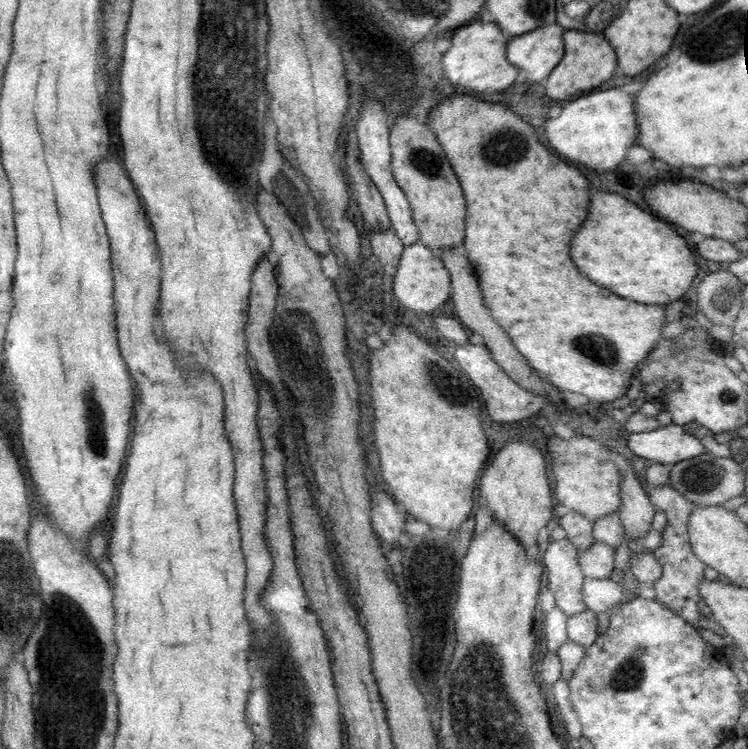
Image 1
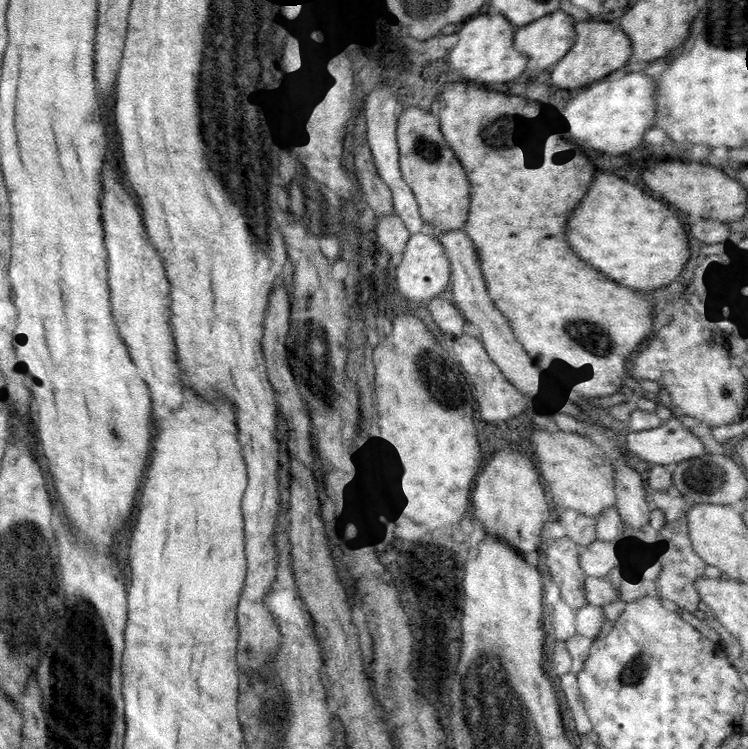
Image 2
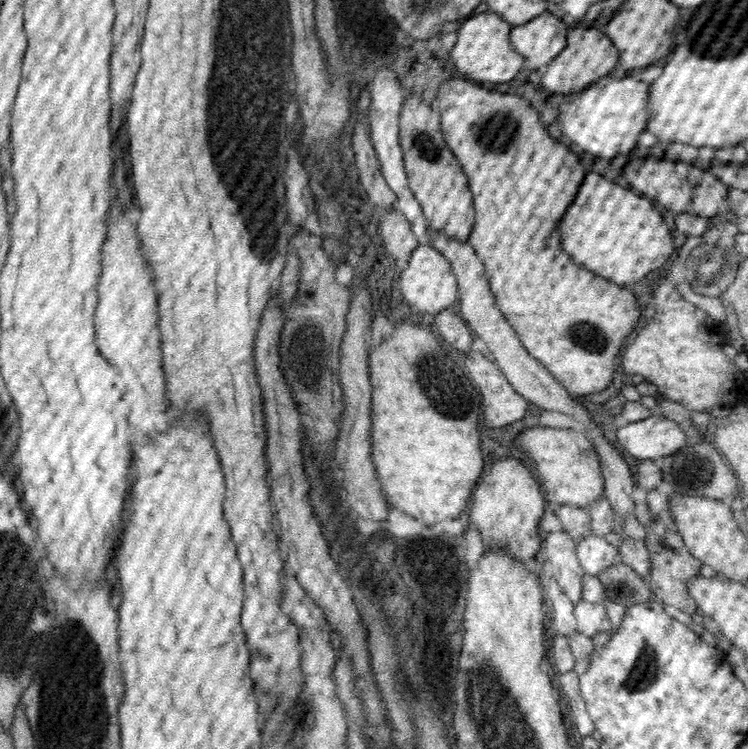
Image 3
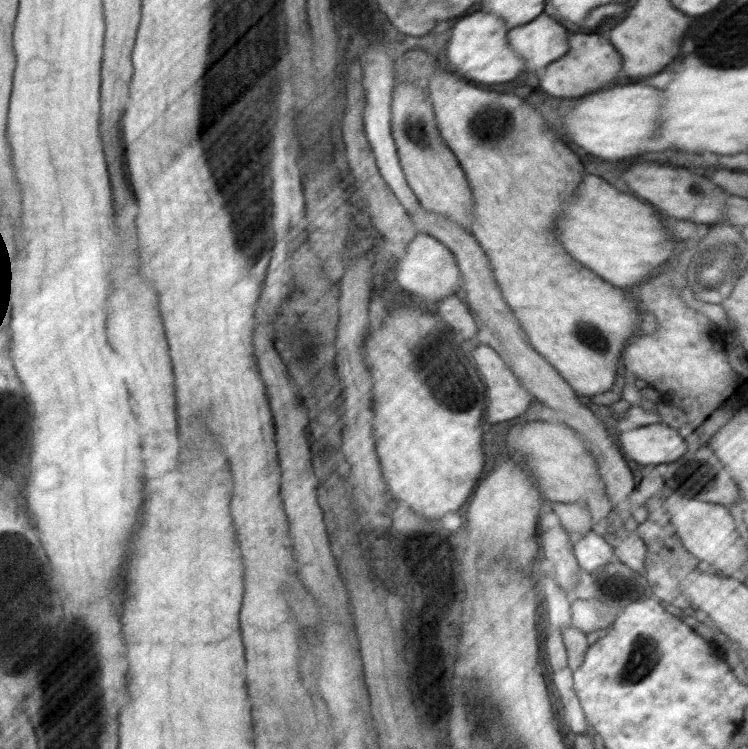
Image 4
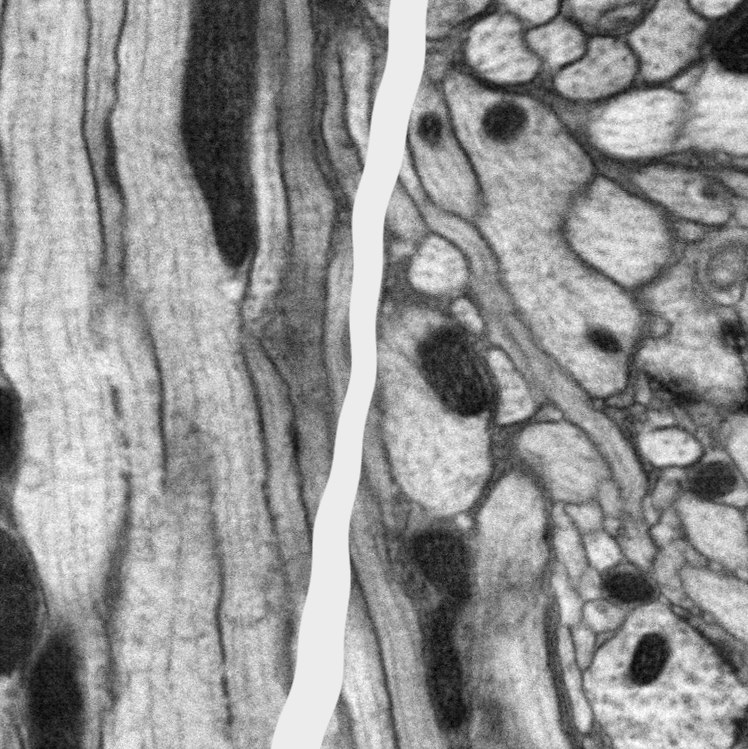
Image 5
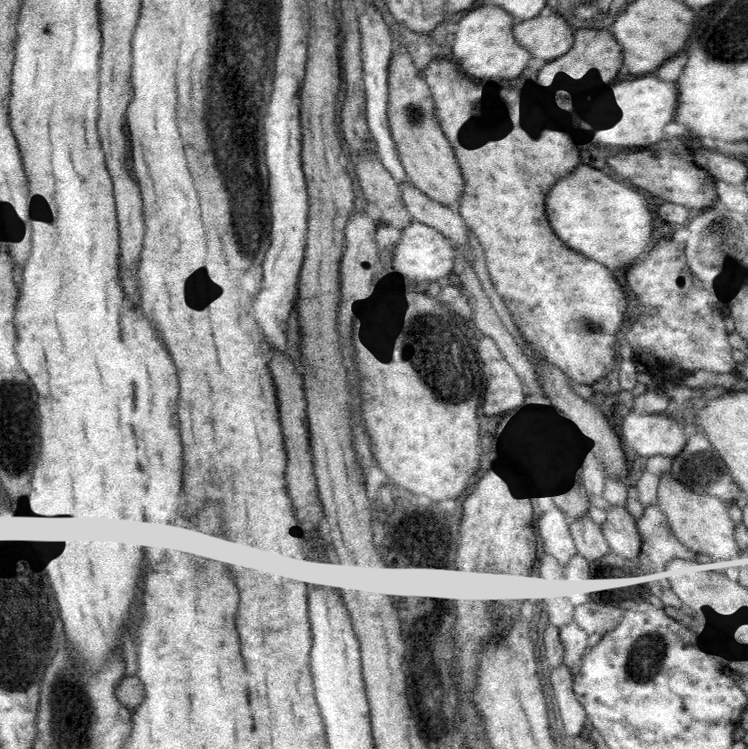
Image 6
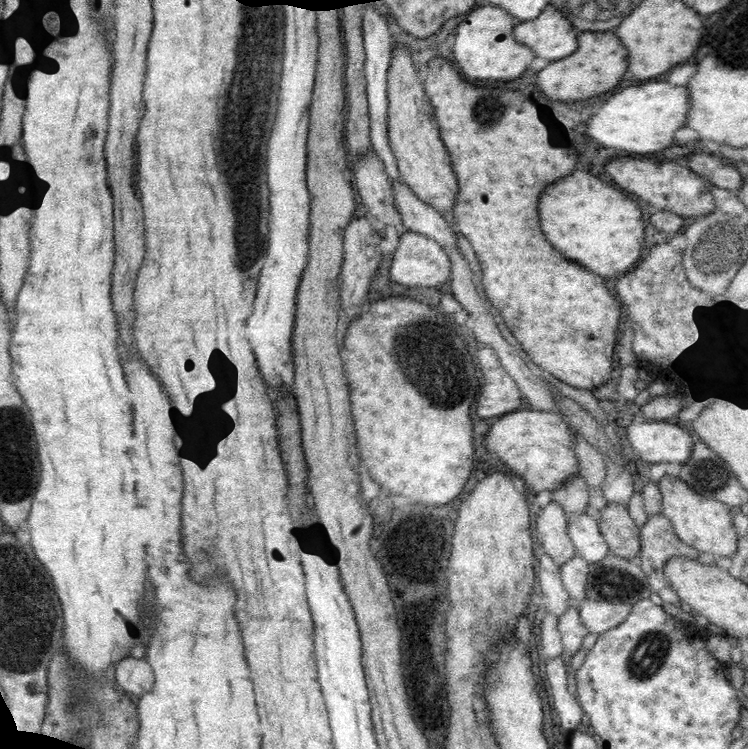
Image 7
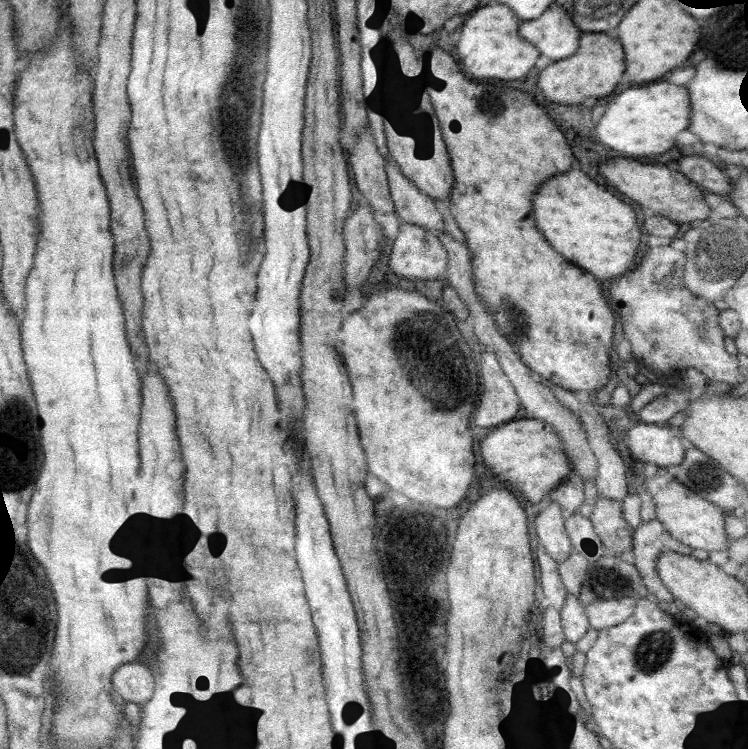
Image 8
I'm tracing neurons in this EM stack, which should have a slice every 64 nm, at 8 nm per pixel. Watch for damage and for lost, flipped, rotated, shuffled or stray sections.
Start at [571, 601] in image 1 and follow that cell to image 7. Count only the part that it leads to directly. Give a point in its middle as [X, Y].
[552, 529]

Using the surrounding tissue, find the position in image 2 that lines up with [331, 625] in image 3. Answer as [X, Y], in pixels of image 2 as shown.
[319, 626]

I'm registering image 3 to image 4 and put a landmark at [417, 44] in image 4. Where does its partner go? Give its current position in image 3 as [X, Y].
[425, 48]

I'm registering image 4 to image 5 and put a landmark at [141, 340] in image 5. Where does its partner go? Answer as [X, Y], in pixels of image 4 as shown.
[156, 343]

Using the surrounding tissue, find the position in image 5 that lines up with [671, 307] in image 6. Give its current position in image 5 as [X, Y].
[682, 325]

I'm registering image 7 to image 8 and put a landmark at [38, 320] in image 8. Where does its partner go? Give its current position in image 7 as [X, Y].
[30, 335]

